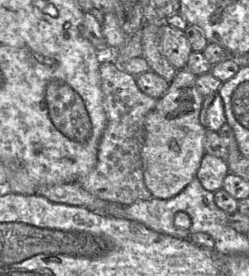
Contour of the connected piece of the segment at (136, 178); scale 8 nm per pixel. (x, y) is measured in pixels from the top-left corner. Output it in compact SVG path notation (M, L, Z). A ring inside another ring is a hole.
M104 59L99 67L106 127L98 145L97 162L93 170L78 183L90 194L110 203L130 205L152 198L144 183L141 147L144 138L144 120L158 99L144 94L135 78L111 60Z

